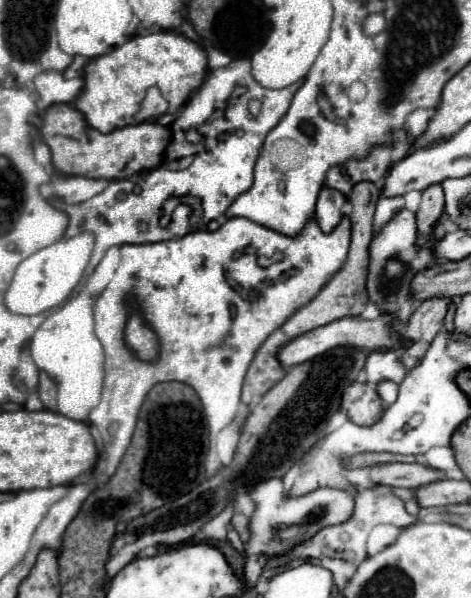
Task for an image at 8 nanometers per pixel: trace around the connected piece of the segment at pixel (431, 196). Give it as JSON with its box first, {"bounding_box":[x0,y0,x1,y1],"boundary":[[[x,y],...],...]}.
{"bounding_box":[417,183,445,243],"boundary":[[[439,183],[427,187],[423,191],[423,201],[417,211],[417,225],[419,225],[419,243],[425,243],[433,225],[437,223],[439,215],[443,213],[445,207],[445,193]]]}

